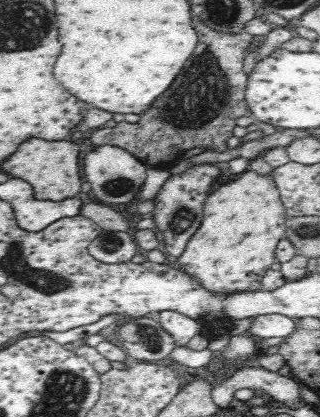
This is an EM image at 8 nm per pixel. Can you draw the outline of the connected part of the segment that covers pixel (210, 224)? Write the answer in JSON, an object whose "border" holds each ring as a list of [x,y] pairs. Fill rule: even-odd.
{"border":[[[251,169],[241,172],[235,180],[214,191],[205,201],[203,210],[198,232],[192,236],[184,252],[178,256],[180,270],[194,277],[202,287],[212,293],[228,294],[258,290],[266,270],[270,270],[270,266],[275,262],[276,246],[282,238],[285,238],[288,218],[272,175],[260,175]]]}

